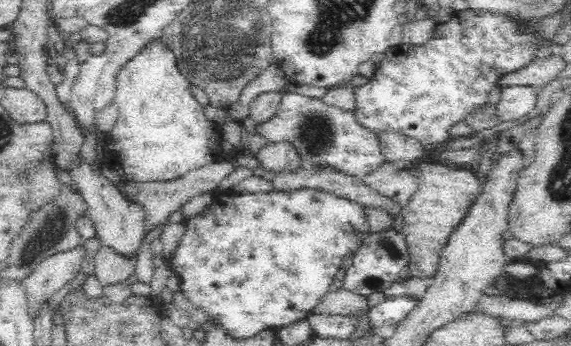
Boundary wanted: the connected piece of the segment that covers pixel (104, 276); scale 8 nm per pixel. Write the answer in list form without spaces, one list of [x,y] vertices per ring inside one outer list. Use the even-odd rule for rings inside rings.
[[[103,244],[94,256],[94,274],[102,286],[106,283],[125,281],[131,274],[135,274],[137,260],[137,251],[124,255]]]

